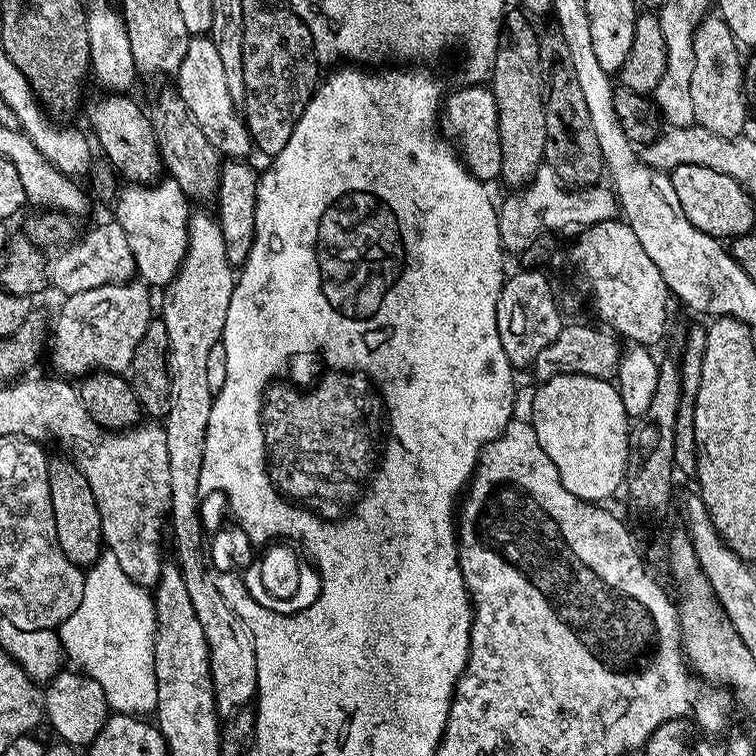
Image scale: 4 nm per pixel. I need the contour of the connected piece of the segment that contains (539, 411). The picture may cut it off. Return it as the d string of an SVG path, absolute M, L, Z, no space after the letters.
M559 372L554 378L543 381L532 396L530 423L538 434L542 450L558 466L562 486L578 498L589 502L608 502L616 491L621 491L628 474L628 434L630 417L626 406L622 406L620 391L612 380L594 378L586 374Z

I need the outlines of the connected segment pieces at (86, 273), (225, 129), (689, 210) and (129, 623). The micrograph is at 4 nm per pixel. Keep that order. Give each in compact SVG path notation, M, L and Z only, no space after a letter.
M109 220L88 231L80 240L60 253L49 265L49 283L64 296L73 296L98 286L127 284L136 276L136 262L126 242L126 230Z
M207 35L189 39L186 58L182 58L182 66L174 77L174 87L180 93L182 102L186 102L186 110L194 114L194 122L198 122L202 134L206 134L210 146L214 146L221 157L244 158L248 151L253 151L254 145L248 127L244 124L241 109L234 98L230 98L222 62L218 59L218 49Z
M678 166L670 175L682 214L686 214L686 218L690 218L698 230L717 238L747 236L753 231L753 197L742 185L734 182L730 174L718 174L718 170L710 170L706 166Z
M101 552L87 569L82 602L78 602L78 610L70 618L61 622L58 633L63 655L69 661L72 659L83 675L102 686L113 713L141 718L155 713L158 702L154 678L156 602L149 589L126 578L126 570L122 570L112 552Z

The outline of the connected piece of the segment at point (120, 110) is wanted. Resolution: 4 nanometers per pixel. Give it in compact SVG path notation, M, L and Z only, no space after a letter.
M104 94L101 100L88 112L88 120L92 123L91 135L96 135L95 143L104 150L104 156L113 164L111 167L117 173L125 176L125 181L131 184L155 184L164 172L164 163L158 150L158 138L154 138L154 126L150 126L150 118L143 107L139 108L128 94Z

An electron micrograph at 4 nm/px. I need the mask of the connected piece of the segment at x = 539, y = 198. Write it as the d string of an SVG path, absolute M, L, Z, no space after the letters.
M545 164L540 166L530 184L508 195L497 207L497 218L499 240L510 254L526 250L542 230L560 232L570 225L592 227L593 224L615 219L620 212L619 200L611 187L599 184L584 189L568 189L553 177L552 168Z

